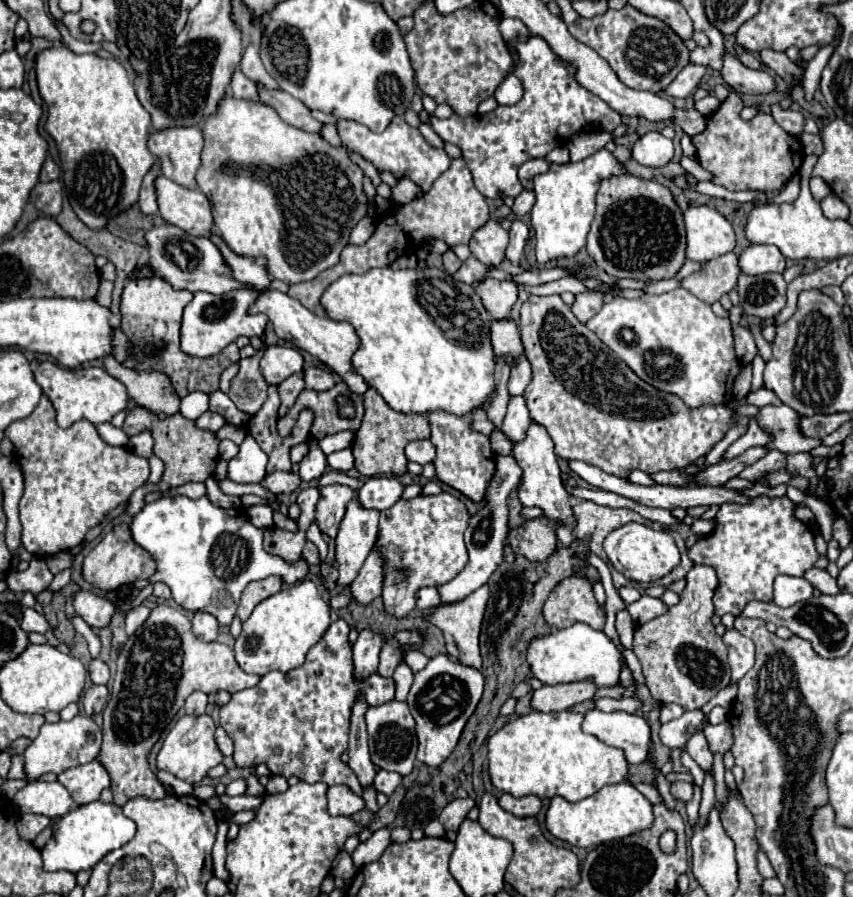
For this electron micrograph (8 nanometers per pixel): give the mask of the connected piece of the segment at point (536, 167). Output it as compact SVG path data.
M528 159L526 163L520 165L518 169L518 177L520 177L520 183L524 189L532 189L532 179L534 175L540 175L540 173L546 173L550 169L550 163L546 159Z

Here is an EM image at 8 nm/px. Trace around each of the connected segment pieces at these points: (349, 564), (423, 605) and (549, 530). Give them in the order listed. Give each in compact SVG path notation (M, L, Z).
M356 499L350 501L336 537L340 585L350 585L354 581L372 551L378 539L378 515L380 513L376 509L362 509Z
M422 587L416 591L416 607L418 609L428 609L428 607L434 607L438 603L440 603L440 597L438 597L436 587Z
M536 517L510 529L508 543L512 551L522 553L530 561L544 561L556 549L556 531L546 517Z

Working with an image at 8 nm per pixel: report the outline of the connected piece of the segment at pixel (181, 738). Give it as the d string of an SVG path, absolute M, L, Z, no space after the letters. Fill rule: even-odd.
M184 715L162 743L162 749L158 753L158 769L172 773L174 777L190 785L198 783L202 777L206 777L206 773L212 767L222 763L222 753L218 751L216 741L214 741L214 729L216 727L210 715L200 715L200 717Z

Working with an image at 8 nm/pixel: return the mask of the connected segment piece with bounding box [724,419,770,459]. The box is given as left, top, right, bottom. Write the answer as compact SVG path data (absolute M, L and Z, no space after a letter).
M750 419L746 433L726 449L724 459L738 457L738 455L744 453L746 449L750 449L750 447L754 447L754 445L766 445L766 443L770 443L770 437L760 429L760 425L758 425L756 419Z

